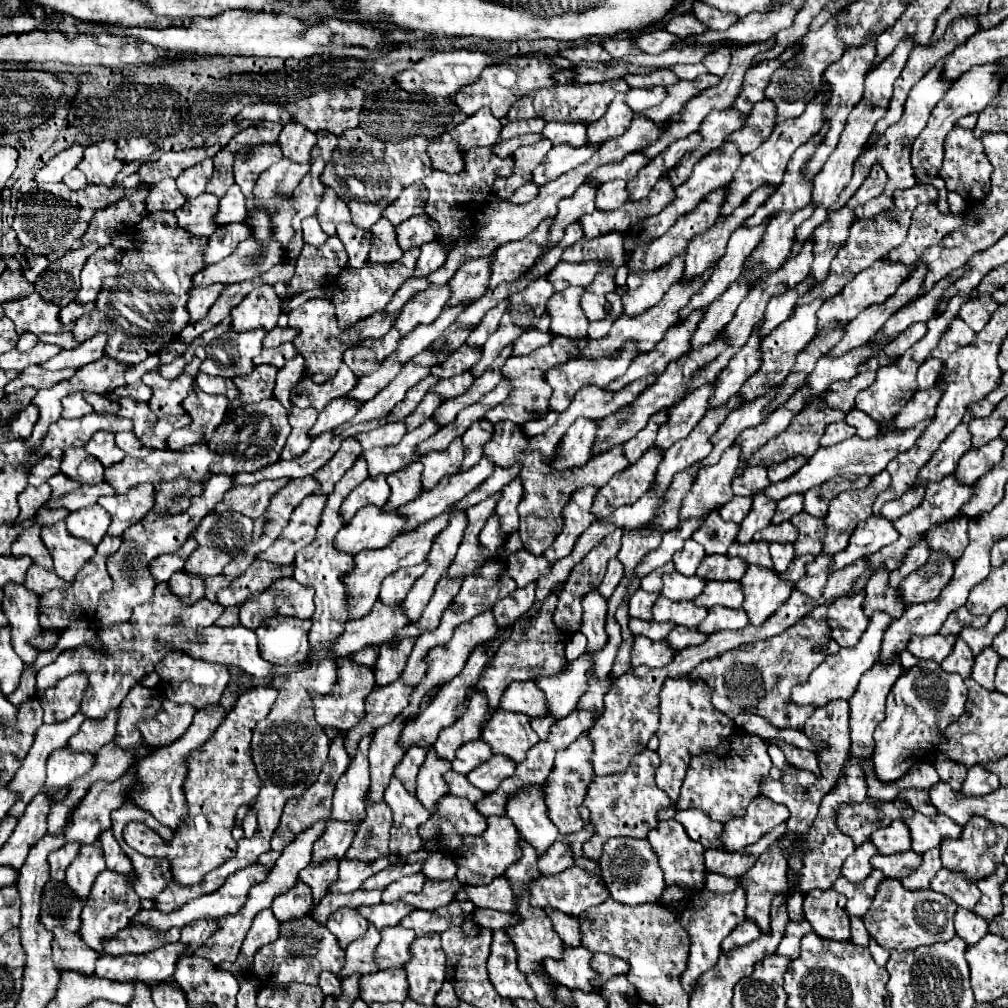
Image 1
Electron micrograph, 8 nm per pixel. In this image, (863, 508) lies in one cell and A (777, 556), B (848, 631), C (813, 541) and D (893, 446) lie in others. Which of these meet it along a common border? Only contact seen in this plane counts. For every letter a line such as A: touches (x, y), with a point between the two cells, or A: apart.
A: apart
B: apart
C: touches (824, 534)
D: touches (878, 472)

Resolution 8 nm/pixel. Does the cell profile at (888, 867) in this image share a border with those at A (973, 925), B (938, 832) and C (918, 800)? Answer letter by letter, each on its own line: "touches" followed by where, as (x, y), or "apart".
A: apart
B: touches (916, 852)
C: apart

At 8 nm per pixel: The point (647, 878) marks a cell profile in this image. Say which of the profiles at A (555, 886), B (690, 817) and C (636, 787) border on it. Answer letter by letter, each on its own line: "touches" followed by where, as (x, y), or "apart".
A: touches (607, 886)
B: apart
C: touches (618, 836)

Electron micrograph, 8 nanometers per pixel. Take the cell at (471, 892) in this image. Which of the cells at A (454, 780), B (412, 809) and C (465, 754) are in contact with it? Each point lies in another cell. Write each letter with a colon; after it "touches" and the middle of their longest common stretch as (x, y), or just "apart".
A: apart
B: apart
C: apart

